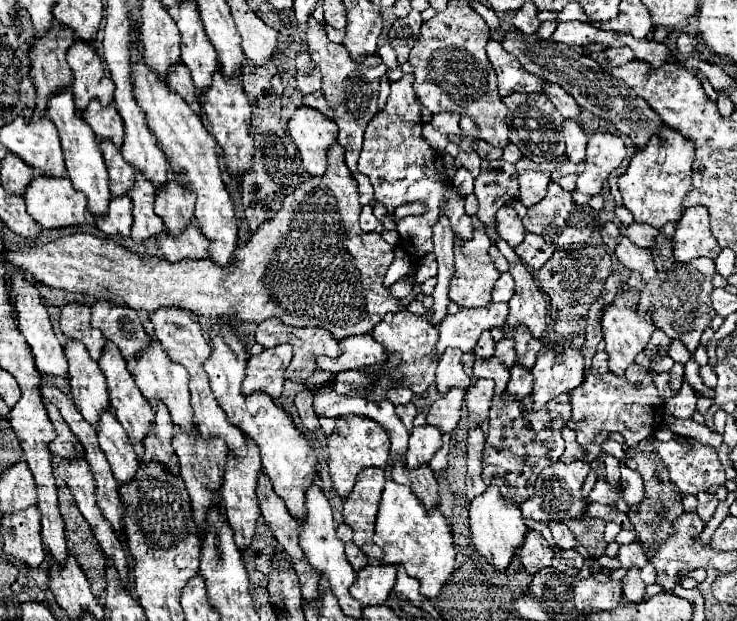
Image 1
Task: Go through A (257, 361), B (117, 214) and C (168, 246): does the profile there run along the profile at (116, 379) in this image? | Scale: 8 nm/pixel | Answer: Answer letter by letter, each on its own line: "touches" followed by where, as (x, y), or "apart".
A: apart
B: apart
C: apart

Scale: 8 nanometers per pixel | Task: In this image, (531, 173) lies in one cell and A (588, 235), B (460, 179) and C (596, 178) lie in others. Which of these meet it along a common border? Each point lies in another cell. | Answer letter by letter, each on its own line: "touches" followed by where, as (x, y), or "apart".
A: touches (542, 197)
B: apart
C: apart

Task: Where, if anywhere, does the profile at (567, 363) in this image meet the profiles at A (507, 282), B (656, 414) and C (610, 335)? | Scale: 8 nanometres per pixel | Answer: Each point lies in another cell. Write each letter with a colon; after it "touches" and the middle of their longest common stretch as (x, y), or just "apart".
A: apart
B: touches (577, 386)
C: apart

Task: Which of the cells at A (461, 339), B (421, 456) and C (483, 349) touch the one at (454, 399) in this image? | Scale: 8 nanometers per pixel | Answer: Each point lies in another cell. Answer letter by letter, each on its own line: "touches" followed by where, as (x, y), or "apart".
A: apart
B: touches (434, 426)
C: apart

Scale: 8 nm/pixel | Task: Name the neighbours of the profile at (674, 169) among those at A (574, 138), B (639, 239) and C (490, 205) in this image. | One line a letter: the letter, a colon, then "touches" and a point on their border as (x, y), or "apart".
A: apart
B: touches (647, 223)
C: apart

